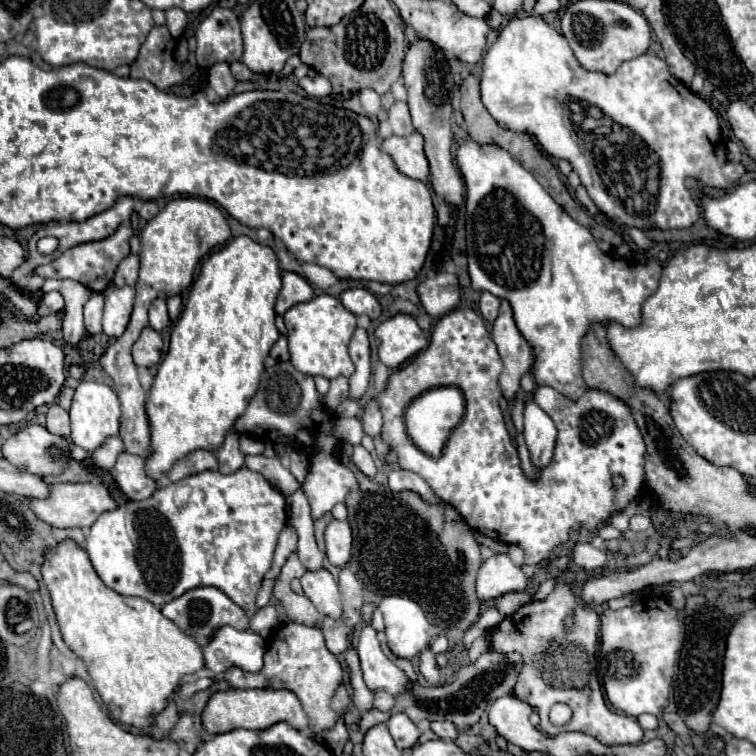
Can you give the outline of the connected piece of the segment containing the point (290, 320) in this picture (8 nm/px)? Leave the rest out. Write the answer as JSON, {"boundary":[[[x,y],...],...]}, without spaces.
{"boundary":[[[328,293],[314,297],[312,301],[298,303],[284,313],[288,329],[288,347],[292,365],[306,375],[324,375],[334,379],[338,375],[350,377],[354,373],[354,363],[348,357],[348,343],[356,331],[356,315],[350,313],[338,297]]]}

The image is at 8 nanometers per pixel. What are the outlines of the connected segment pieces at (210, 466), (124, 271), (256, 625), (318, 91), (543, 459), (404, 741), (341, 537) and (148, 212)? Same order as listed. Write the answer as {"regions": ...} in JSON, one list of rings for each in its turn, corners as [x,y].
{"regions":[[[[196,449],[192,453],[188,453],[186,457],[178,459],[172,469],[166,473],[166,477],[170,481],[180,481],[188,475],[194,475],[194,473],[200,473],[200,471],[216,471],[218,465],[216,465],[216,457],[214,453],[210,451],[204,451],[204,449]]],[[[128,255],[120,261],[116,275],[114,275],[114,283],[116,285],[130,285],[134,287],[138,281],[138,267],[140,267],[140,257],[138,255]]],[[[266,605],[262,609],[258,609],[252,617],[250,617],[250,629],[262,637],[268,637],[270,631],[278,625],[278,617],[276,617],[276,609],[272,605]]],[[[316,75],[314,79],[310,79],[310,77],[300,79],[300,87],[312,97],[326,97],[326,95],[332,93],[330,81],[326,77],[322,77],[322,75]]],[[[530,401],[524,409],[524,439],[532,465],[538,471],[548,467],[556,447],[556,425],[534,401]]],[[[394,713],[388,719],[386,727],[388,727],[388,731],[390,731],[398,749],[410,749],[420,737],[416,723],[410,717],[406,717],[406,713]]],[[[332,521],[326,527],[326,555],[336,567],[348,565],[352,557],[352,529],[348,521]]],[[[136,199],[136,211],[140,213],[142,219],[152,219],[158,213],[158,205],[156,201],[144,201],[144,199]]]]}

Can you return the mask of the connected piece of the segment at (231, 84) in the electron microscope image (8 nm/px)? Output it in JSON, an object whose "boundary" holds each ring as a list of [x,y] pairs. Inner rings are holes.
{"boundary":[[[216,63],[210,67],[208,71],[208,85],[224,99],[232,93],[232,89],[236,87],[236,79],[230,71],[230,65],[228,63]]]}

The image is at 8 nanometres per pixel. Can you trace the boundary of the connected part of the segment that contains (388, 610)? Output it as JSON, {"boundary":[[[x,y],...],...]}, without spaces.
{"boundary":[[[388,595],[380,603],[388,647],[396,657],[414,657],[428,647],[434,633],[426,613],[408,597]]]}

